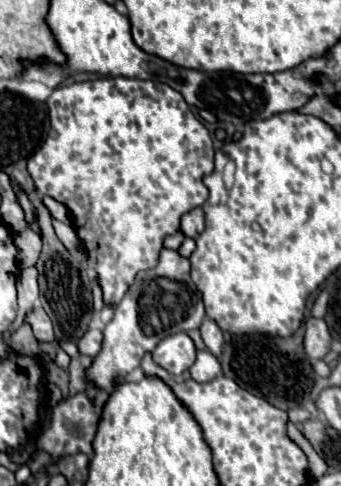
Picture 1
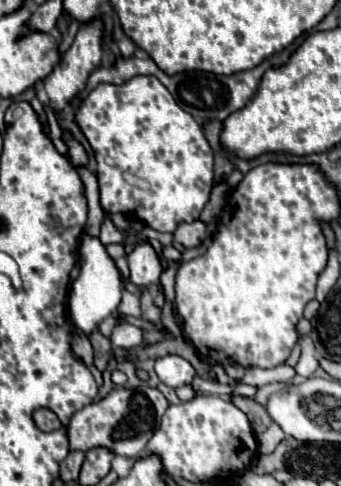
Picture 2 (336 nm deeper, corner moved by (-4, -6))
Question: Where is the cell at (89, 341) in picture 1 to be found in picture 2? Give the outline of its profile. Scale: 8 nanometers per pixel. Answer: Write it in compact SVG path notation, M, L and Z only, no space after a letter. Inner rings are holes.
M119 324L111 334L111 344L117 348L135 348L143 342L143 330L133 324Z

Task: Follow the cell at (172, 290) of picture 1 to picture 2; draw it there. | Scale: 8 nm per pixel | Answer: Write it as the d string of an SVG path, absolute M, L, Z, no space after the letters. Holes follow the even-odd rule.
M149 242L137 244L129 254L127 254L127 262L129 262L129 282L133 282L135 286L149 290L159 282L159 274L163 272L159 254L155 252L155 248Z

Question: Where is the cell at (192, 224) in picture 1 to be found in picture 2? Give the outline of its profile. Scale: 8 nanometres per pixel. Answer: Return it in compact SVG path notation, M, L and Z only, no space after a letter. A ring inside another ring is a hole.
M195 220L195 222L191 222L191 224L183 222L183 224L175 230L175 240L177 240L179 244L183 244L185 248L195 248L195 246L199 246L205 236L207 236L205 224L203 224L201 220Z

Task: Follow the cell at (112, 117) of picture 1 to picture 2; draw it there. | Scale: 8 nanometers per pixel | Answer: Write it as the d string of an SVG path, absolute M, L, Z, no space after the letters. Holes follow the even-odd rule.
M137 76L125 82L125 86L101 84L79 106L77 124L85 132L97 158L97 180L101 190L101 206L109 212L135 214L135 220L151 226L159 232L175 232L181 222L195 222L209 200L213 186L213 150L207 144L201 126L191 114L181 110L169 90L153 76ZM127 170L149 184L147 190L139 190L125 182L121 172Z

